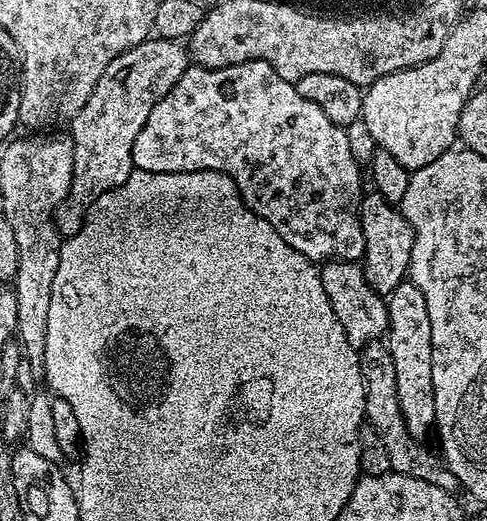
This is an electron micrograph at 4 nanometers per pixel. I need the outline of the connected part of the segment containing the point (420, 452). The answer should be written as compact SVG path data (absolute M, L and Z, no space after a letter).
M372 339L366 347L360 348L359 358L365 386L364 422L368 430L370 427L377 434L378 441L385 446L385 459L390 463L388 466L401 475L415 477L419 481L431 481L431 485L439 485L443 489L456 492L459 487L457 479L439 458L438 452L421 447L425 445L411 437L403 421L403 413L399 409L399 397L395 389L395 365L391 361L388 342Z

